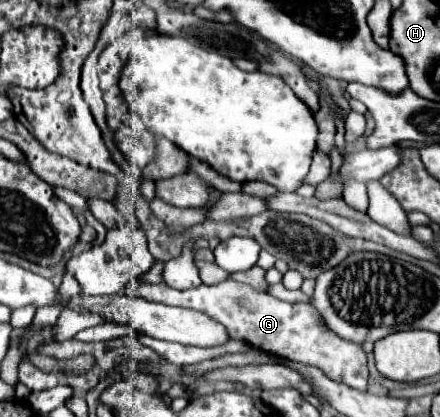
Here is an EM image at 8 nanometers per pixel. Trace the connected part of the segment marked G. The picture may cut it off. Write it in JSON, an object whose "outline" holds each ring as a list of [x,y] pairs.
{"outline":[[[133,280],[127,286],[127,294],[141,296],[153,302],[163,302],[169,306],[181,306],[181,308],[205,312],[213,320],[221,322],[227,328],[231,338],[239,338],[249,346],[277,358],[287,358],[301,364],[317,366],[323,374],[327,374],[337,384],[351,386],[359,392],[367,390],[369,374],[367,374],[365,352],[361,350],[359,344],[347,342],[331,330],[323,330],[319,326],[319,314],[311,308],[311,304],[281,302],[269,296],[267,292],[255,292],[251,286],[235,280],[225,280],[215,286],[201,284],[199,288],[193,288],[193,290],[175,290],[165,284],[155,286],[155,284],[139,284],[137,280]]]}

